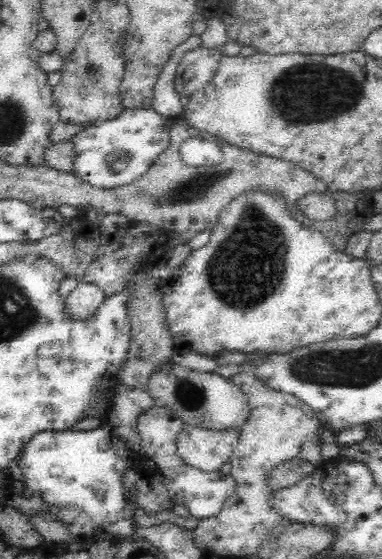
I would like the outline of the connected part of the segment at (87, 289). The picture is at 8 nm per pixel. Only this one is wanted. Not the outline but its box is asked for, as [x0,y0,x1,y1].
[65,280,105,320]

